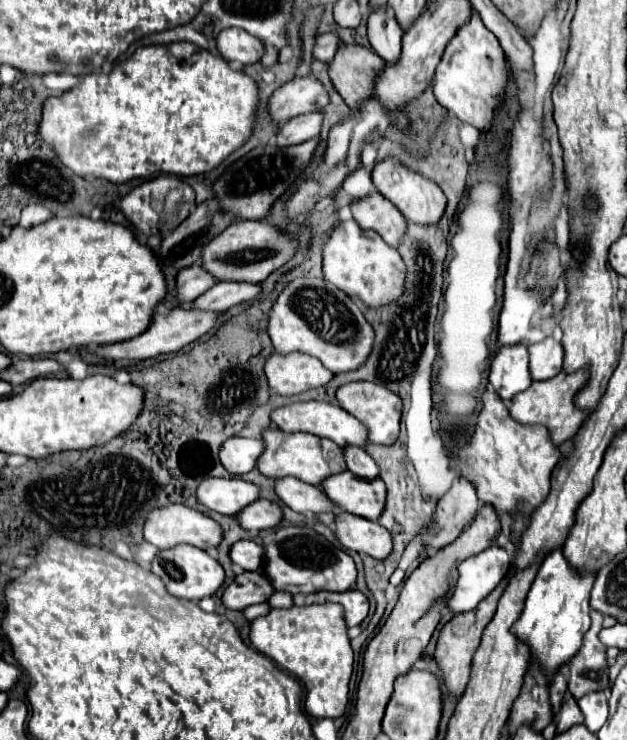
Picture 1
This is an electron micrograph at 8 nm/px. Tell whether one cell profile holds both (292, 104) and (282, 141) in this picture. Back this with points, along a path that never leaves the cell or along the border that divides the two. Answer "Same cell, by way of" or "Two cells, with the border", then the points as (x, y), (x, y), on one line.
Two cells, with the border (278, 126), (284, 124), (285, 122), (288, 122), (289, 120), (292, 120), (293, 118), (296, 118), (297, 116), (301, 116), (301, 114), (320, 112)

